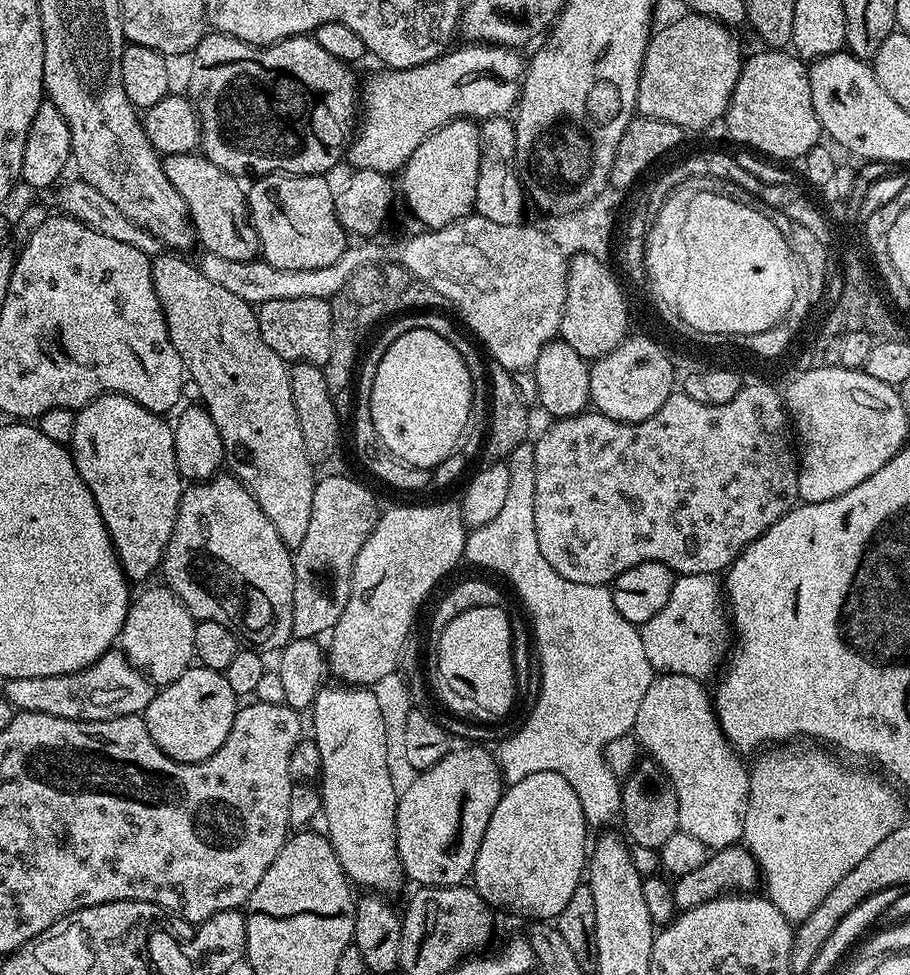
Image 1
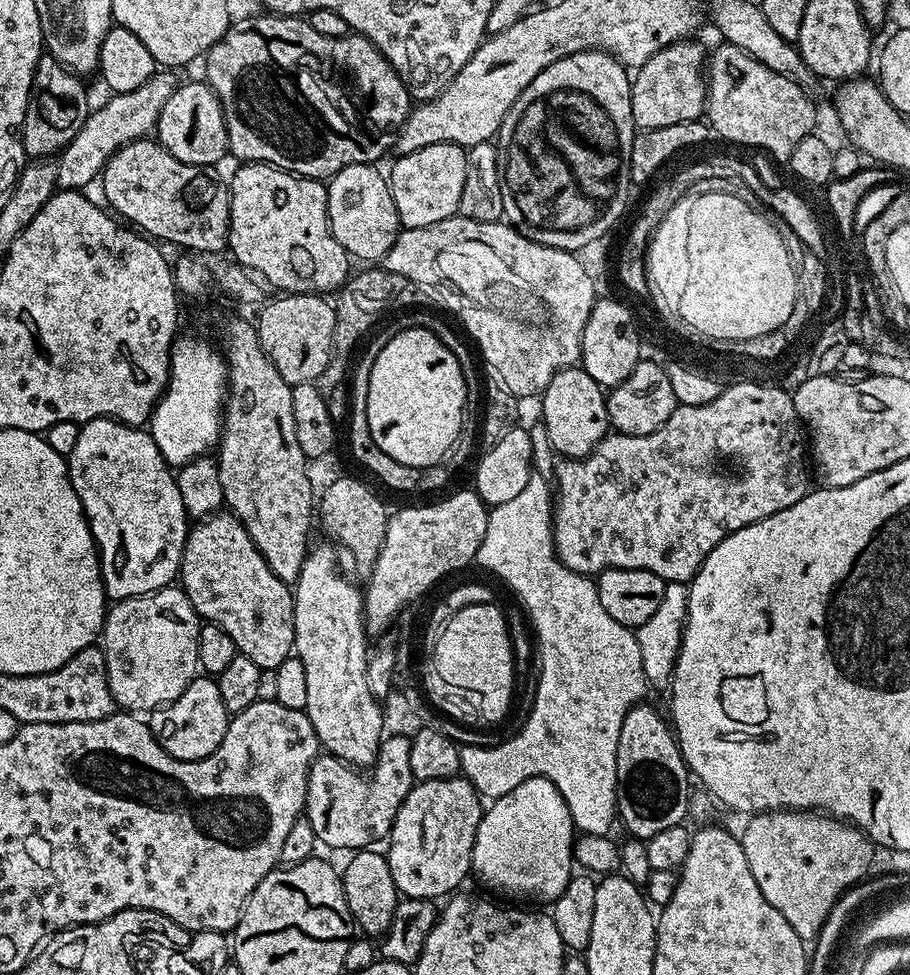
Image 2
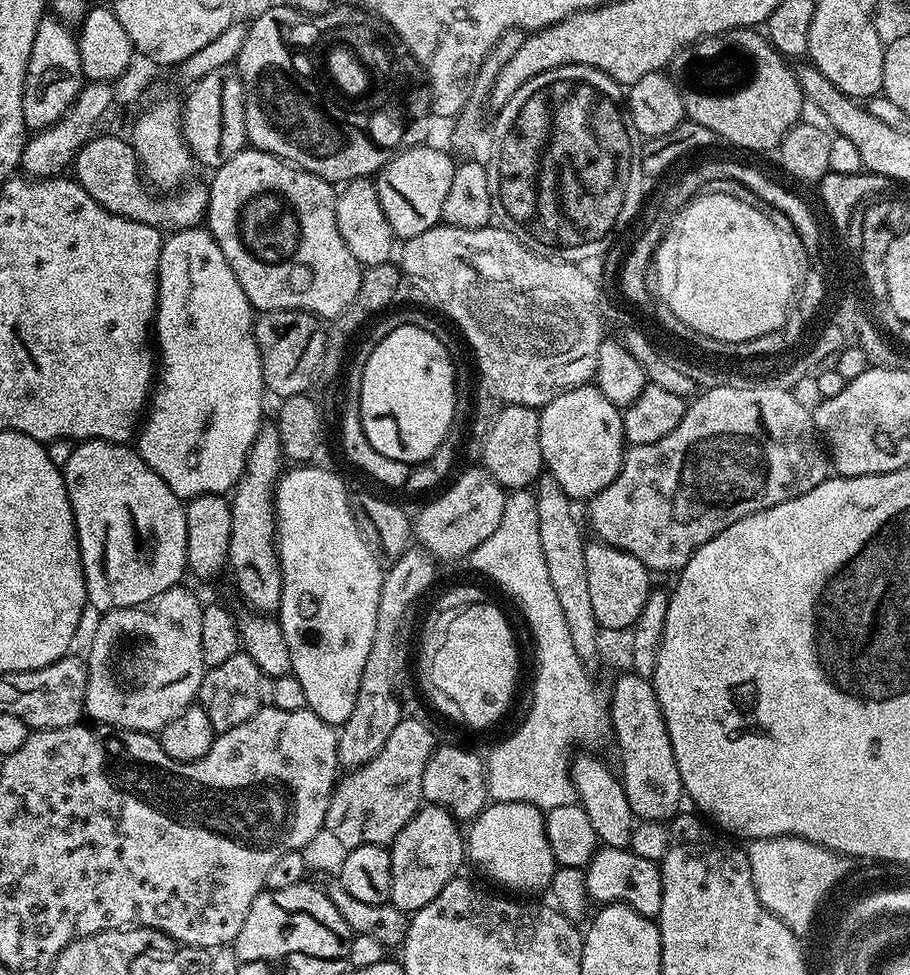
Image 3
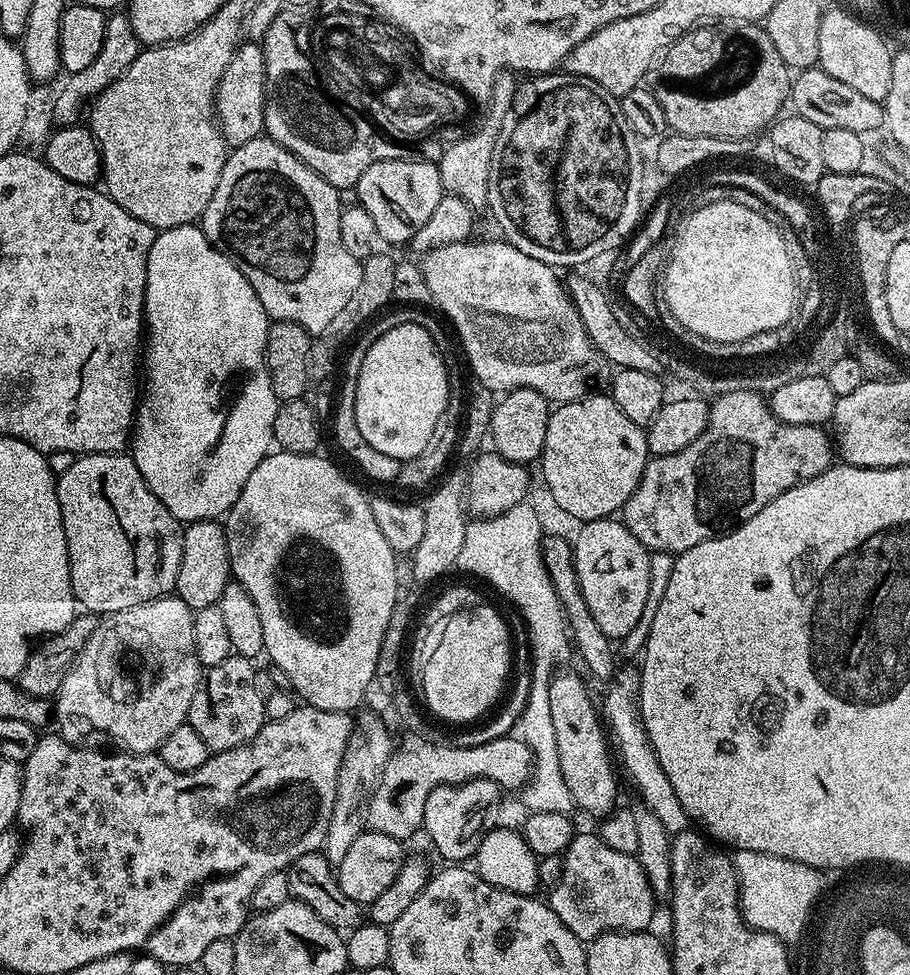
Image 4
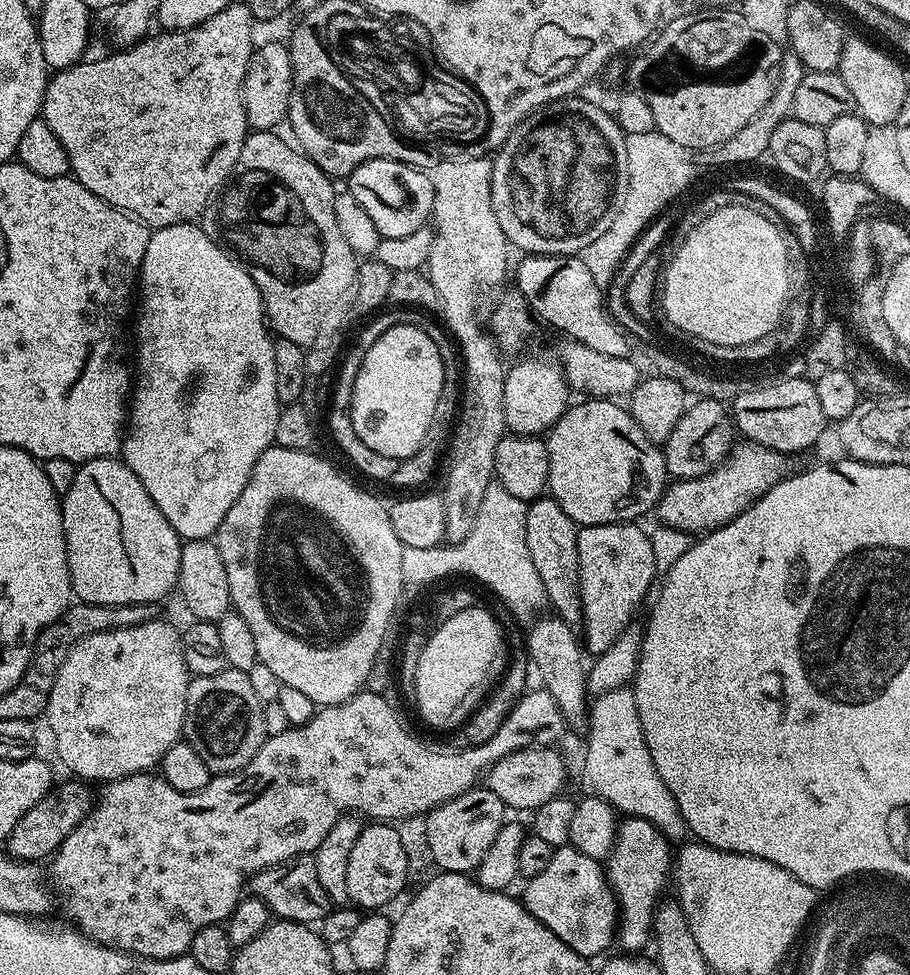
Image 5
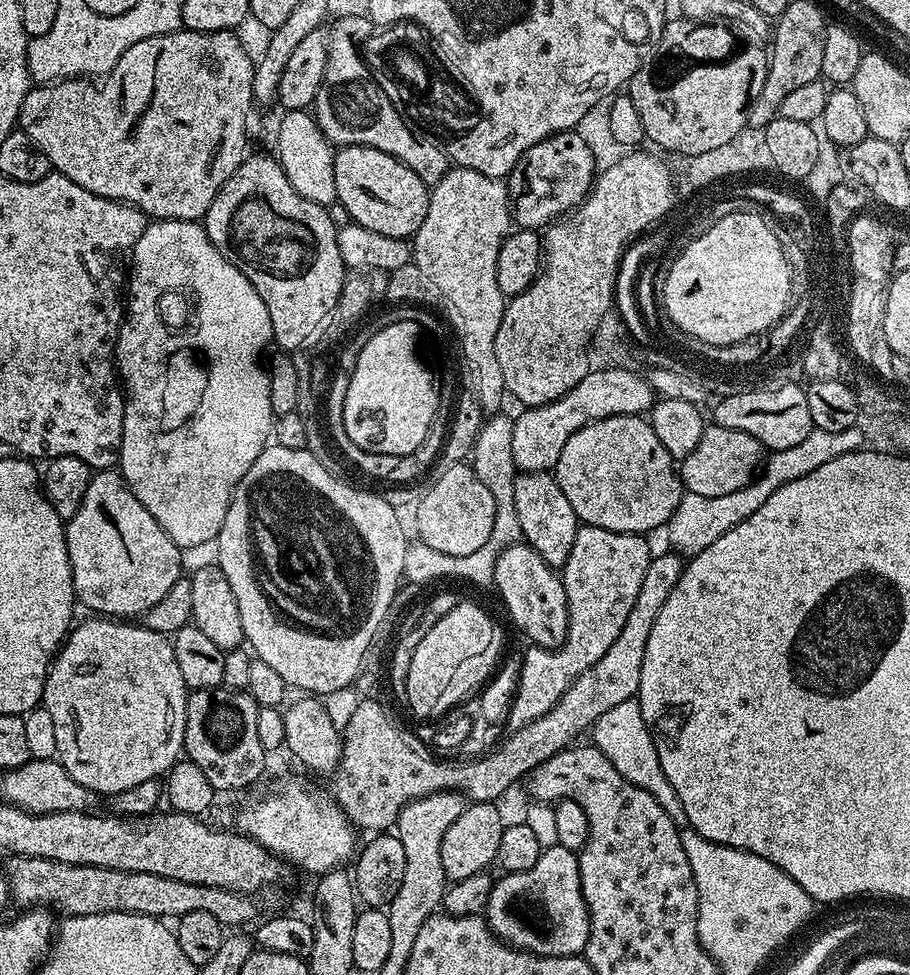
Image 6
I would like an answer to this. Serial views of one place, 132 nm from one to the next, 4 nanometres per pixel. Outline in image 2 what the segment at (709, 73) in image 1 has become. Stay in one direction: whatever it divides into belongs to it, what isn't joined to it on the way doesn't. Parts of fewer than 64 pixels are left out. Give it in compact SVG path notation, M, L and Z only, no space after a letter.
M695 39L678 40L666 46L650 58L641 68L635 69L632 81L632 117L637 129L659 128L660 125L674 126L678 122L699 120L706 112L706 48L695 44Z

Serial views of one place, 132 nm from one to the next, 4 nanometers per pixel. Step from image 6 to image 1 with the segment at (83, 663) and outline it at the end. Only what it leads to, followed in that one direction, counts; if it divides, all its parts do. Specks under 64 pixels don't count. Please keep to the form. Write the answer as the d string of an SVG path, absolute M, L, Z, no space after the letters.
M167 586L148 588L128 606L126 622L120 631L119 651L137 670L144 673L153 685L163 686L177 680L193 663L194 630L197 621L188 608Z

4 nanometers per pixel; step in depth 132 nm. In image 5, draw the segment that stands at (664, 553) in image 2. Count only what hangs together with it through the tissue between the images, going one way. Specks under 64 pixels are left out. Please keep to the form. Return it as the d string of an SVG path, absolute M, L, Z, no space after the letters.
M751 442L733 443L732 451L729 452L719 466L712 468L706 474L694 477L693 480L676 480L665 487L664 494L660 498L658 505L659 523L668 524L672 528L677 528L689 534L707 534L713 532L715 528L721 528L724 524L736 517L741 516L748 509L749 504L759 500L761 496L767 494L778 481L783 480L786 475L784 462L786 456L774 449L768 449L764 445Z

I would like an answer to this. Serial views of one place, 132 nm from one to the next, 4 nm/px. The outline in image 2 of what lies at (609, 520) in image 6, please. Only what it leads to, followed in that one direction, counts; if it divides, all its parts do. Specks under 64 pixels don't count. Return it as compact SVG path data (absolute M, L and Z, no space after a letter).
M573 366L562 369L554 378L550 378L550 386L542 394L544 400L544 413L542 419L546 426L546 432L549 434L549 441L556 454L564 458L579 458L588 456L594 450L594 446L603 436L607 436L610 431L608 422L608 401L606 399L605 389L601 388L590 374L584 372L583 367Z

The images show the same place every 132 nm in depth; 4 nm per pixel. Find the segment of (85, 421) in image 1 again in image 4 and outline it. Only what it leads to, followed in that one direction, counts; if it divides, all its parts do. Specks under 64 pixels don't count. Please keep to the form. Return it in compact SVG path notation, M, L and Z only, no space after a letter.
M118 452L77 455L74 466L56 476L56 493L66 530L72 589L77 605L85 613L130 610L130 606L142 606L142 602L157 600L175 589L182 562L182 524L148 489L131 455Z

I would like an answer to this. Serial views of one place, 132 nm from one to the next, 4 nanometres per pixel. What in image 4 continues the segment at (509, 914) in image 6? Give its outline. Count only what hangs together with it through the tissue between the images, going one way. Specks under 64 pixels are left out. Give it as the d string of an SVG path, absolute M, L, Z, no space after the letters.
M577 831L562 855L564 869L558 882L547 893L546 903L554 910L554 914L558 914L562 926L566 926L570 934L577 936L581 942L591 942L604 932L642 932L653 927L652 915L656 912L658 898L653 894L650 882L635 856L622 854L622 850L606 846L606 842L602 842L595 831Z

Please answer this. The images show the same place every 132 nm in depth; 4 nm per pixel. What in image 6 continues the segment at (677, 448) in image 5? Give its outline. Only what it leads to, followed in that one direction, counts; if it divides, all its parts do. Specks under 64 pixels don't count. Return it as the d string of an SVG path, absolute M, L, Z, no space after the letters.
M709 423L702 438L698 438L698 446L694 446L694 450L690 450L690 454L679 461L678 475L681 485L694 494L734 494L734 490L742 490L742 486L749 484L754 473L761 467L760 453L760 443L750 434Z

